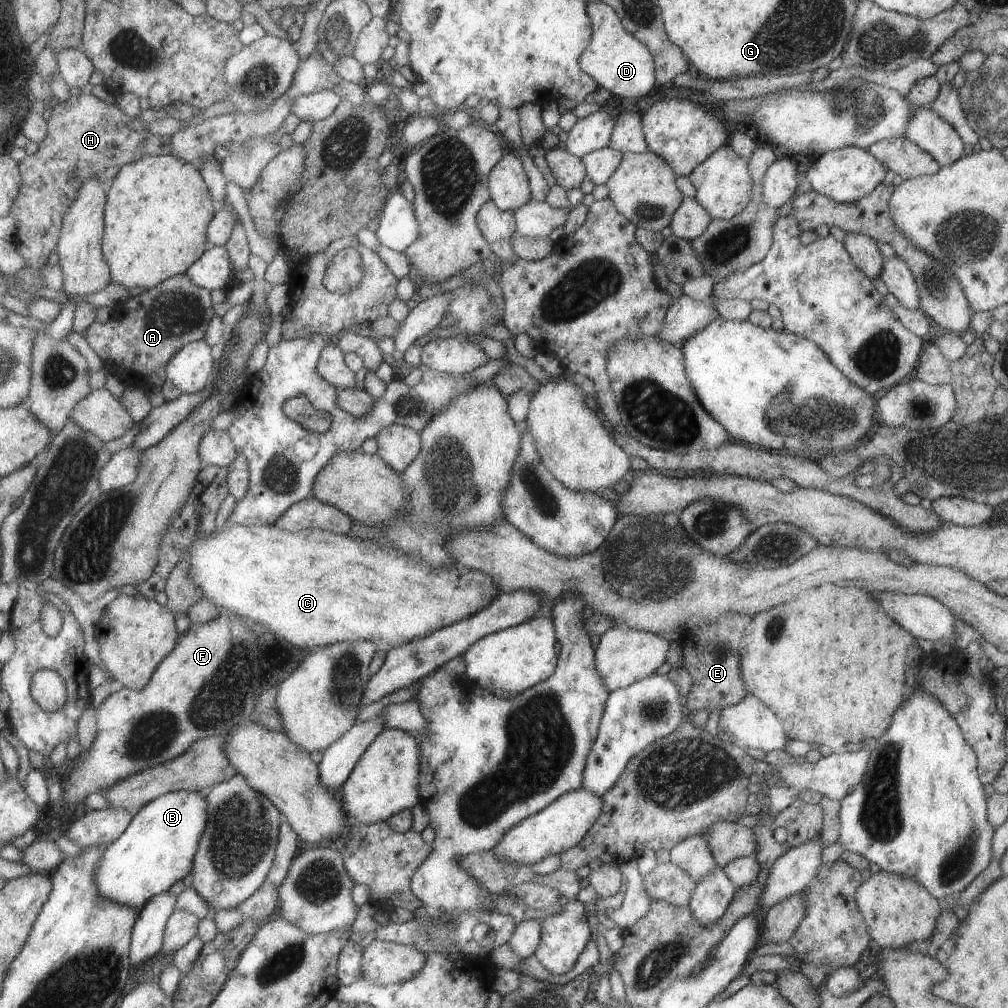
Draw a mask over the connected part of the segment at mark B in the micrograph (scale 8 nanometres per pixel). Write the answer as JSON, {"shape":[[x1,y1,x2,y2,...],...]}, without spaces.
{"shape":[[184,790,162,794,144,804,130,818,123,834,104,848,94,874,94,883,99,894,139,912,153,895,164,893,172,884,182,881,192,869,192,858,207,822,206,806,205,791]]}

